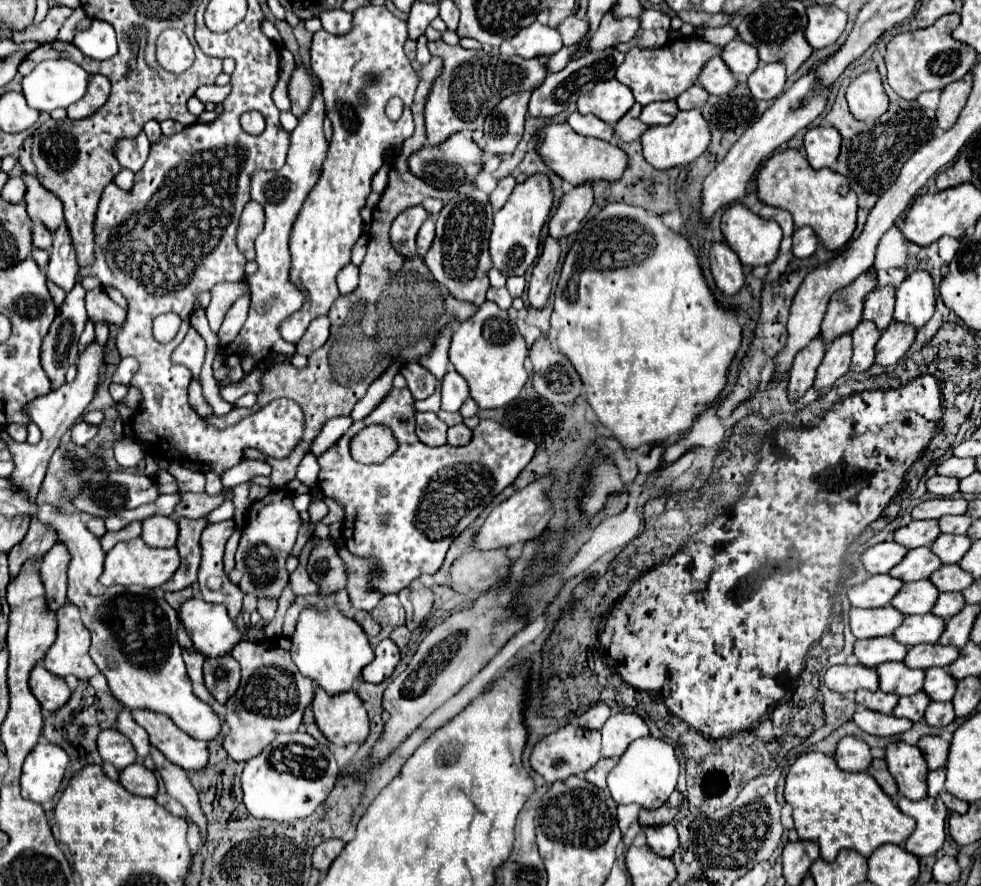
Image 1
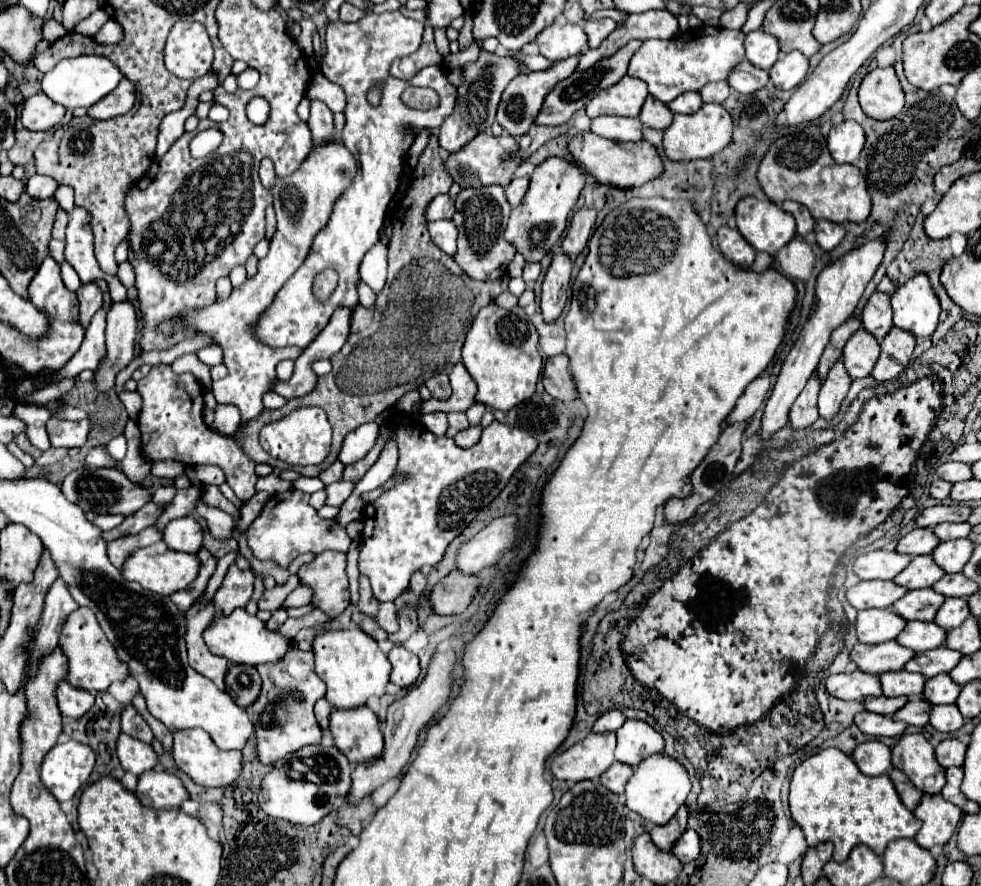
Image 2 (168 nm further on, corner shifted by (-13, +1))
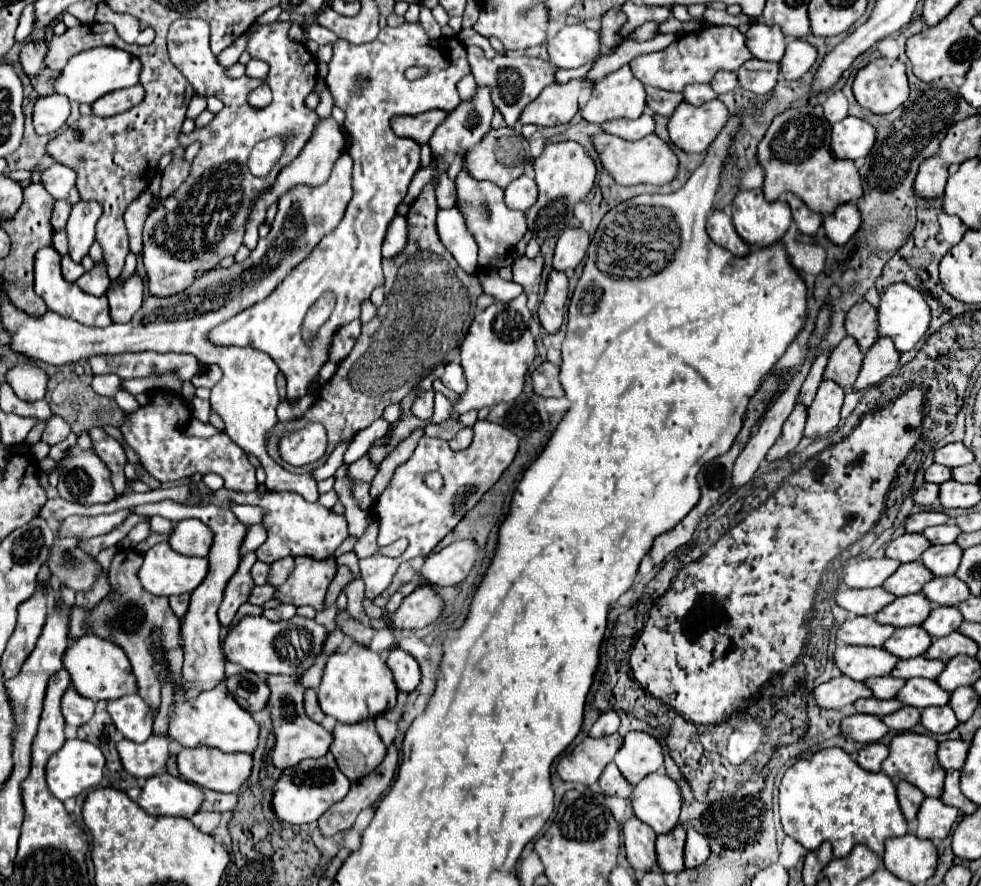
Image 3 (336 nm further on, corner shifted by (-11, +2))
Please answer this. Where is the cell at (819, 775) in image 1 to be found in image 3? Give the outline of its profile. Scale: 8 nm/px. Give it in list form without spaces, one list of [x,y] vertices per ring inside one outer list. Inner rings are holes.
[[[843,749],[817,751],[811,759],[799,759],[781,779],[779,813],[783,831],[799,841],[807,851],[815,851],[823,841],[833,845],[833,857],[847,857],[857,843],[883,855],[883,845],[891,837],[907,833],[893,781],[885,773],[863,771]]]

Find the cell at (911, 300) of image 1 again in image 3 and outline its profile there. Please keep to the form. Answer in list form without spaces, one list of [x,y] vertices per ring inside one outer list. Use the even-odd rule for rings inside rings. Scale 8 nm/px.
[[[895,283],[883,293],[881,305],[879,305],[879,333],[891,337],[895,341],[895,347],[901,353],[909,351],[917,345],[917,341],[929,329],[929,323],[931,323],[931,309],[925,303],[925,297],[921,295],[919,289],[915,289],[907,283]]]

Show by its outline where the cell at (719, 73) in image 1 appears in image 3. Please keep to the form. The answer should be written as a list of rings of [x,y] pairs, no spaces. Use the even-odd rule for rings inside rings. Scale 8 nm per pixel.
[[[749,59],[737,71],[739,85],[751,93],[769,93],[779,79],[779,65],[765,63],[759,59]]]

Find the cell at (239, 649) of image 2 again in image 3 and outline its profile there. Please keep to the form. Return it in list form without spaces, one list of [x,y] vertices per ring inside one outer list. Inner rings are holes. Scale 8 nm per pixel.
[[[245,615],[225,633],[223,651],[227,653],[229,661],[257,675],[303,675],[313,665],[315,655],[321,651],[325,635],[327,629],[311,619],[293,617],[289,621],[273,623],[263,615]]]

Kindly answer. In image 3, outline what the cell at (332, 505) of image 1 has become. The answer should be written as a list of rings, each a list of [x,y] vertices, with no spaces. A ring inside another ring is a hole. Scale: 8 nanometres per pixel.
[[[289,556],[280,559],[271,564],[271,571],[269,573],[268,584],[278,587],[282,585],[289,575],[292,573],[295,566],[294,557]]]

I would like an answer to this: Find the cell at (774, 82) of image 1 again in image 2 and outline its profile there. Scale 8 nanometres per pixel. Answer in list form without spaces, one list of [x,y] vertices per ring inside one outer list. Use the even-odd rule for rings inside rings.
[[[793,50],[783,54],[775,62],[775,66],[769,70],[769,76],[777,88],[791,90],[805,78],[807,70],[809,70],[809,60],[799,50]]]

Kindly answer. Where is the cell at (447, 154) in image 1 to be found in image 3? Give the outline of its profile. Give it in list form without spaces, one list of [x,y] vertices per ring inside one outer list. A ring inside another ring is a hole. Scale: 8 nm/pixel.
[[[505,127],[505,129],[491,129],[481,141],[479,145],[475,145],[473,149],[469,149],[465,153],[465,171],[471,173],[473,179],[479,181],[491,181],[497,187],[505,189],[513,179],[523,175],[525,163],[529,161],[529,147],[525,137],[513,129],[513,127]]]

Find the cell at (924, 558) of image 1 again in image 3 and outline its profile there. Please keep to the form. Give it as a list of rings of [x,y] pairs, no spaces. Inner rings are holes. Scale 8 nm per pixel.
[[[913,561],[913,563],[903,563],[899,565],[899,569],[883,583],[883,587],[897,595],[897,597],[903,597],[903,595],[911,595],[911,593],[919,593],[923,589],[923,585],[927,581],[931,581],[935,575],[925,569],[925,565],[921,561]]]

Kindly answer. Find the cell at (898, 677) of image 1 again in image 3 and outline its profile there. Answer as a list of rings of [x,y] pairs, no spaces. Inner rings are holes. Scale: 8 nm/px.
[[[891,675],[871,677],[871,679],[867,679],[865,683],[867,683],[867,687],[873,689],[873,695],[875,695],[875,697],[881,697],[881,699],[891,699],[891,697],[895,697],[895,695],[903,689],[903,685],[905,685],[903,679],[895,679],[895,677],[891,677]]]

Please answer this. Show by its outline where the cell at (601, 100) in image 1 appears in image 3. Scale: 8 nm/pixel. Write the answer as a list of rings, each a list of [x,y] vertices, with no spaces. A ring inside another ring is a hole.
[[[625,65],[619,71],[607,75],[603,81],[597,81],[581,115],[585,121],[601,125],[603,121],[619,117],[635,119],[643,113],[643,109],[645,87],[631,73],[629,65]]]

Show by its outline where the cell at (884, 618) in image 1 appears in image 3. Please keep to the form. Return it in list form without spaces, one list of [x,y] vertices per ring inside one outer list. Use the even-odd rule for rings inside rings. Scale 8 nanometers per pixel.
[[[851,617],[847,619],[839,631],[837,639],[847,645],[871,645],[871,647],[883,647],[887,637],[893,633],[893,625],[883,625],[875,617]]]

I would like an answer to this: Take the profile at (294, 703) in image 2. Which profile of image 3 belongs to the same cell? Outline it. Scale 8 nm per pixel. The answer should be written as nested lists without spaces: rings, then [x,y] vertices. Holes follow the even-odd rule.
[[[269,675],[267,677],[267,685],[271,689],[267,709],[269,709],[269,715],[271,715],[271,731],[275,735],[271,761],[279,769],[297,765],[301,759],[307,759],[307,757],[325,755],[329,751],[331,741],[333,741],[329,731],[325,731],[321,725],[317,725],[315,721],[311,721],[307,717],[305,705],[303,705],[303,695],[305,695],[307,689],[299,681],[301,679],[297,675],[295,677],[283,677],[283,675]]]

